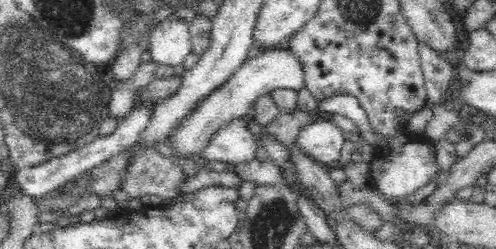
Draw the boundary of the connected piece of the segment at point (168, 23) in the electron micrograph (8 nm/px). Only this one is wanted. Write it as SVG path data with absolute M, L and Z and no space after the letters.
M171 16L156 24L149 32L146 49L156 66L180 66L191 52L184 20Z

